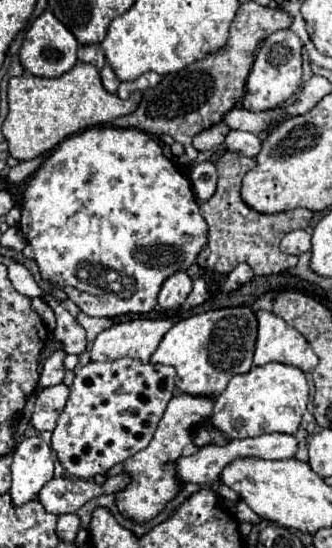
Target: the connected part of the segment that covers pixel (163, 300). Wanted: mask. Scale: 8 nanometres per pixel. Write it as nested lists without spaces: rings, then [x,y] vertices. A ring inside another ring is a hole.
[[[185,272],[169,276],[159,292],[159,306],[165,310],[177,310],[191,292],[191,278]]]

